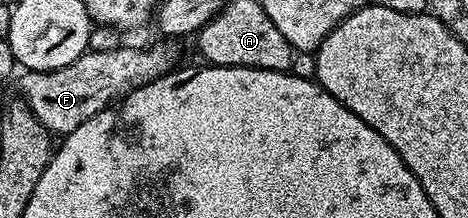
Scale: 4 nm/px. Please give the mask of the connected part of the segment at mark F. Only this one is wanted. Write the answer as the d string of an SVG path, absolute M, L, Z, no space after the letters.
M159 40L156 46L147 46L142 50L139 46L123 46L120 50L95 50L88 49L86 54L73 60L73 64L65 64L65 68L56 70L29 70L18 75L19 90L22 101L27 103L33 116L45 124L52 135L66 136L72 134L85 120L97 116L97 112L108 109L112 104L118 103L120 99L136 90L138 86L149 84L161 76L170 74L172 70L180 65L179 46L175 40Z

